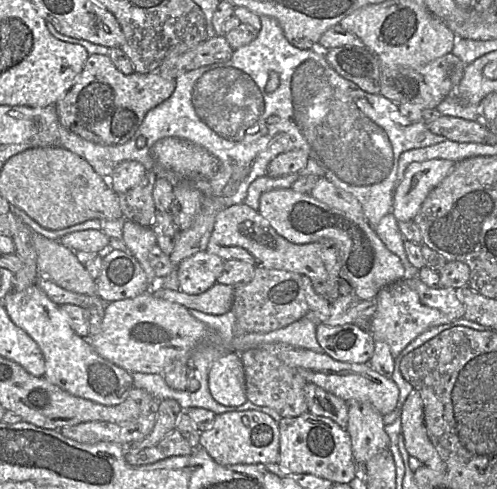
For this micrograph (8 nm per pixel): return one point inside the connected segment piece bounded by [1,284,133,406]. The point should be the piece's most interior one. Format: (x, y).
(71, 363)

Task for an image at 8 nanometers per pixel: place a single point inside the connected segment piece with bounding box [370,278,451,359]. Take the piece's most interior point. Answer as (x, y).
(400, 317)

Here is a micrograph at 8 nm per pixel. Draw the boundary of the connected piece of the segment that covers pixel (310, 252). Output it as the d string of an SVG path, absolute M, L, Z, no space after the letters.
M242 202L218 212L206 250L224 261L238 259L250 262L255 267L285 270L306 276L312 282L316 293L326 299L336 299L340 296L341 278L331 277L320 258L320 248L332 245L334 244L330 240L305 244L291 243L280 236L258 211Z

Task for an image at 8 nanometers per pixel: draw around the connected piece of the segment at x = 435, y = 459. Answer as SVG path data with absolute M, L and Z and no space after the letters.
M418 391L409 394L400 407L401 433L411 456L435 471L444 471L444 463L431 443L424 423L423 401Z

